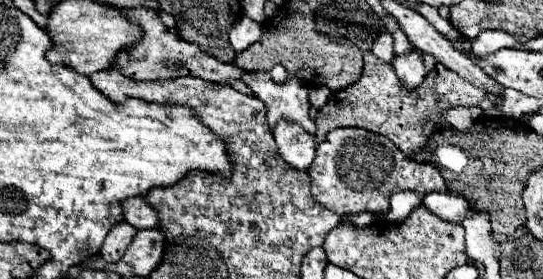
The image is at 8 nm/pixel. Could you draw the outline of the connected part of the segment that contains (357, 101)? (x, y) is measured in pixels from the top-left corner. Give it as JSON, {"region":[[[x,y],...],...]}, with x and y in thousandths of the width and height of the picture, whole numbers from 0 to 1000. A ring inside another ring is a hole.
{"region":[[[703,108],[692,136],[685,186],[674,186],[670,201],[670,258],[656,301],[645,301],[641,315],[626,330],[611,330],[597,387],[582,416],[582,495],[593,509],[600,480],[622,452],[663,452],[681,473],[703,480],[718,495],[748,559],[770,545],[785,516],[785,495],[803,459],[825,459],[825,444],[810,423],[818,394],[840,387],[840,380],[877,380],[884,358],[891,358],[895,330],[855,280],[847,280],[840,258],[829,258],[818,229],[803,222],[803,237],[785,265],[785,280],[766,308],[759,330],[751,330],[726,244],[722,244],[722,129],[715,108]],[[696,208],[700,215],[696,215]],[[803,437],[803,452],[799,452]]]}

